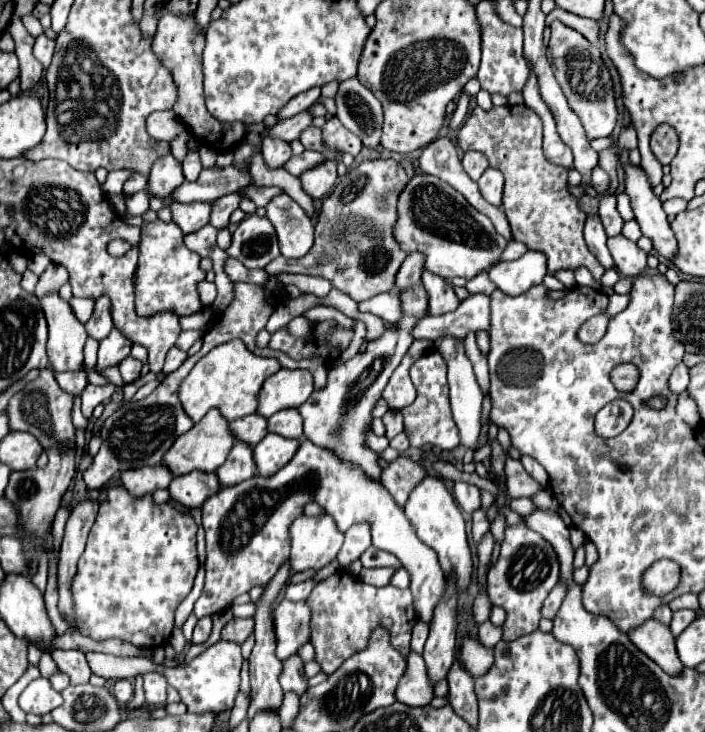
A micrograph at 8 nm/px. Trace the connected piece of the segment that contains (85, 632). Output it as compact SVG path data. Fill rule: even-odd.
M122 484L118 486L110 486L110 488L104 488L104 494L102 494L102 500L100 500L100 512L98 512L98 518L88 534L88 542L86 542L86 548L84 548L84 554L80 556L78 560L78 570L76 570L76 576L72 578L72 600L74 600L74 618L76 618L76 628L80 630L82 636L88 636L92 640L110 640L110 638L120 638L128 644L134 644L138 648L156 648L156 646L162 646L164 640L172 634L172 628L174 628L174 610L176 606L190 594L192 590L192 582L194 582L194 576L196 576L196 570L198 570L198 556L196 556L196 522L194 518L188 514L188 512L182 512L178 510L176 506L172 506L170 502L164 502L164 504L156 504L152 496L132 496Z

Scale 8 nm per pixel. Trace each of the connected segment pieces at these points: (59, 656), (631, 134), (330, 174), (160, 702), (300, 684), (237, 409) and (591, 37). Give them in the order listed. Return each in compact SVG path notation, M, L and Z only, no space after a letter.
M66 650L66 652L54 652L54 662L58 664L60 672L70 676L72 684L84 684L90 678L90 666L86 662L86 654L78 650Z
M628 124L628 126L620 132L618 140L620 140L620 142L618 142L618 148L637 148L638 140L634 126L632 126L632 124Z
M330 160L328 164L322 164L320 168L312 168L312 172L304 172L304 176L300 176L300 180L302 180L304 192L310 198L322 200L336 186L336 162Z
M148 672L144 674L144 692L146 692L146 702L154 706L164 706L166 704L166 680L158 672Z
M294 654L288 660L282 662L282 674L280 674L280 686L284 688L284 692L292 690L298 696L304 694L304 690L308 688L308 678L304 676L304 662Z
M230 340L212 348L202 360L196 362L190 376L180 384L180 402L188 416L198 422L210 408L220 408L226 420L236 420L252 414L258 408L258 392L264 380L280 370L276 358L262 358L252 354L240 340Z
M556 6L545 19L545 25L550 26L554 20L561 20L568 27L578 30L582 36L586 36L588 42L596 44L598 42L598 24L590 18L580 18L580 16L574 16L574 14L568 14L564 10L560 10L560 7Z

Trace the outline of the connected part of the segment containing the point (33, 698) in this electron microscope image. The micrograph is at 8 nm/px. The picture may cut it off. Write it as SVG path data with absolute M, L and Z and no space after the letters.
M38 678L38 680L30 682L26 686L26 690L20 694L20 708L24 712L32 712L38 716L52 712L60 704L62 704L60 692L56 692L52 688L50 680L46 680L46 678Z

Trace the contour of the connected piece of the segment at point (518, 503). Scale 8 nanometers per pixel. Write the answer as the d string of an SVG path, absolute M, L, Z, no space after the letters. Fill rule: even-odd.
M520 498L520 500L510 500L510 508L512 508L514 512L518 512L520 516L524 516L524 514L532 514L532 512L536 510L536 506L534 506L534 502L532 502L530 498Z

